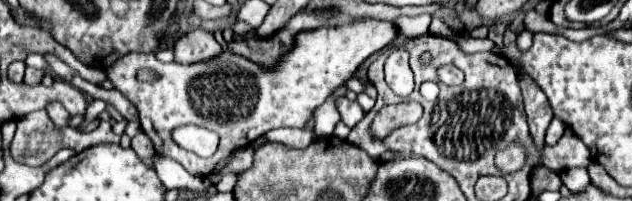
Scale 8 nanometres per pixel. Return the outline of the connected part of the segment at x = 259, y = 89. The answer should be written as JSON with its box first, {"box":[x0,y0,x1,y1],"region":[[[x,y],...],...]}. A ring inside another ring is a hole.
{"box":[106,17,398,177],"region":[[[366,17],[336,27],[318,27],[298,33],[294,49],[272,71],[266,71],[240,55],[224,51],[212,61],[194,65],[160,63],[152,53],[130,53],[116,61],[116,65],[106,73],[114,87],[122,91],[138,109],[140,125],[152,139],[156,151],[182,163],[194,177],[208,177],[222,159],[250,145],[266,131],[276,127],[302,129],[314,109],[318,109],[340,85],[344,85],[364,59],[390,45],[396,37],[398,29],[392,21]],[[140,69],[152,71],[160,79],[142,83],[136,79]],[[258,93],[264,93],[262,101],[258,101]],[[180,125],[214,129],[220,135],[220,149],[212,157],[202,159],[178,147],[172,139],[172,131]]]}

